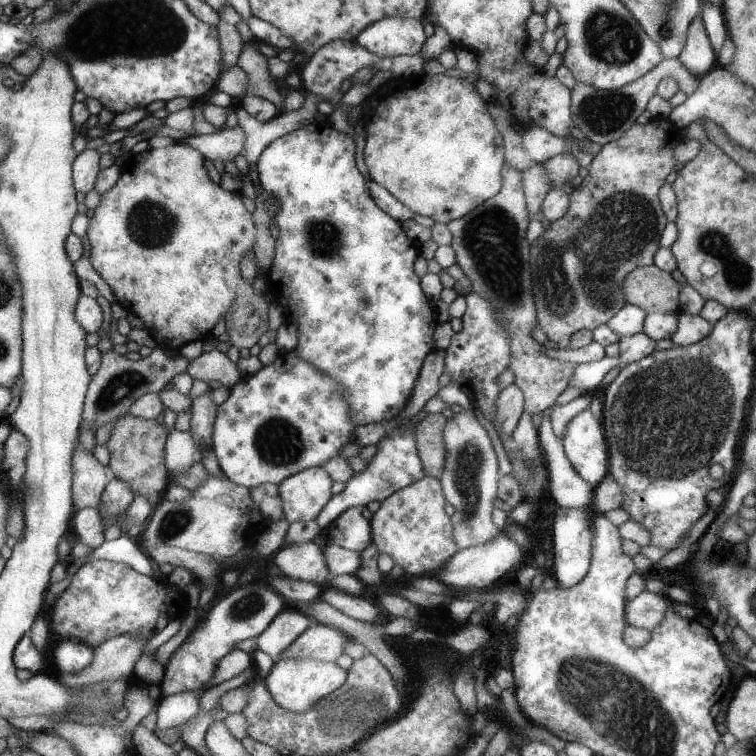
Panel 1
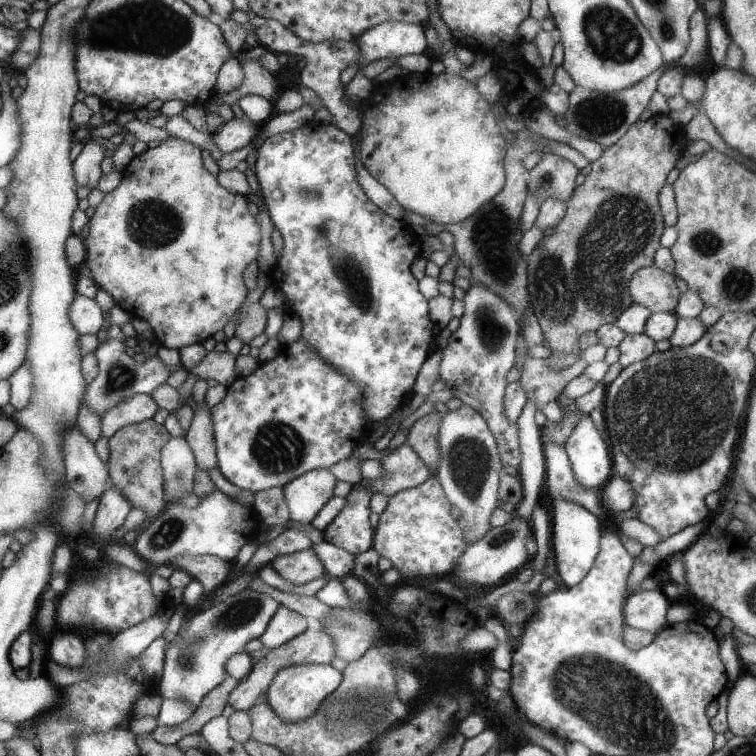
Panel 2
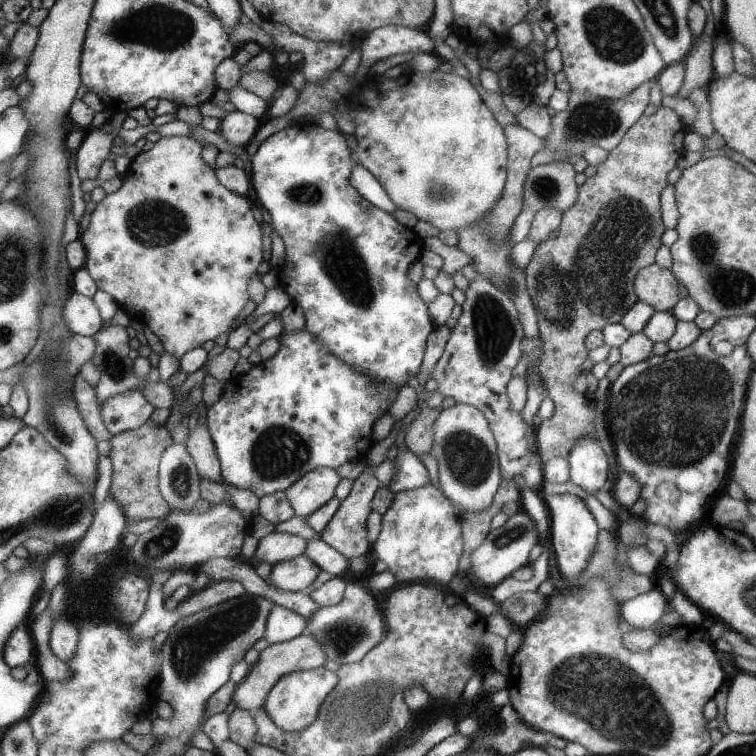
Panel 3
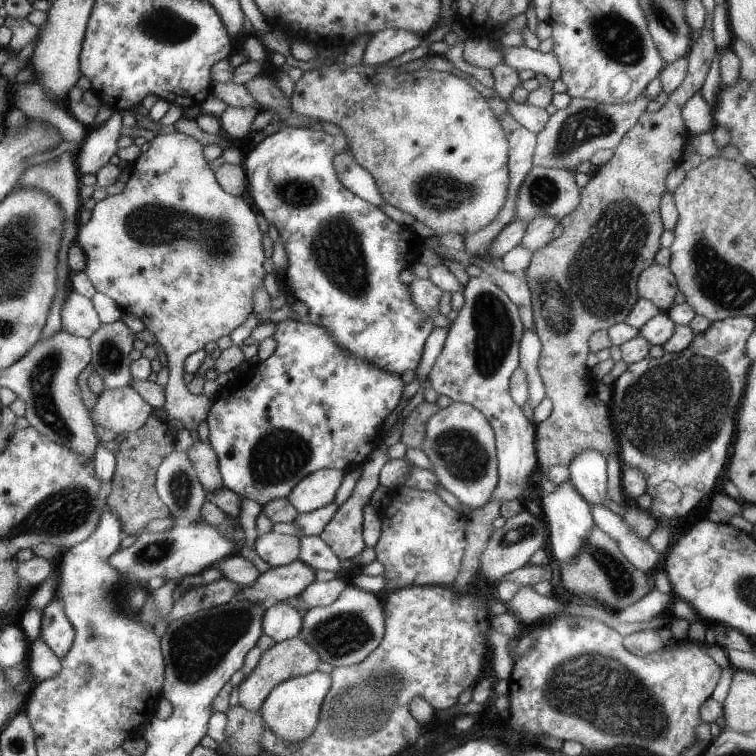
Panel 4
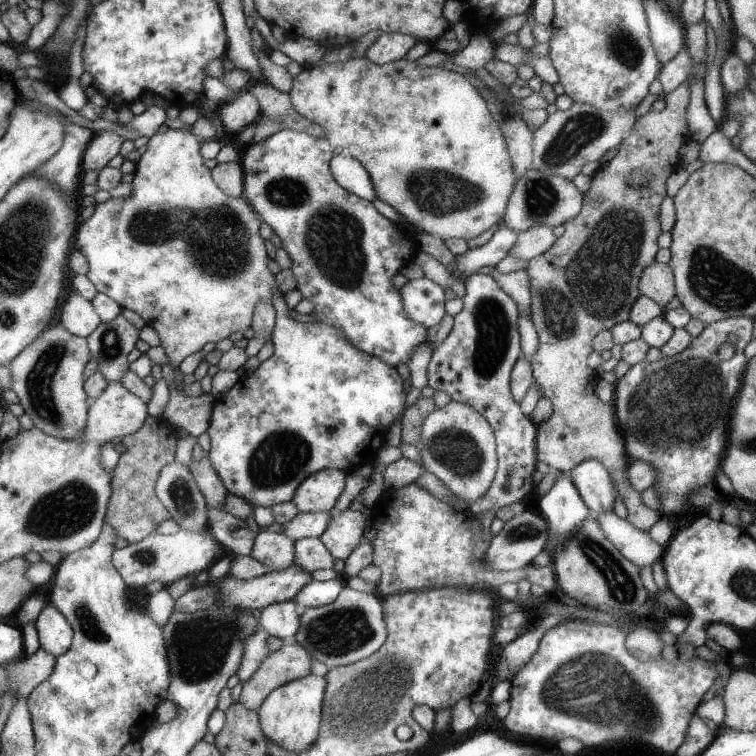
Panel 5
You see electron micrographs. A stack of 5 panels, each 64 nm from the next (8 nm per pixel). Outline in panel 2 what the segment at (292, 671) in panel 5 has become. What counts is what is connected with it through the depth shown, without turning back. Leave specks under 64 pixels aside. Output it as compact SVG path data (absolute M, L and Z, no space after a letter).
M311 625L310 628L294 636L286 643L272 649L262 649L261 652L261 658L252 663L251 670L247 673L247 676L242 678L237 683L237 686L228 694L227 703L235 711L246 711L249 707L252 707L261 695L266 694L270 682L282 668L289 665L329 664L335 652L334 638L330 637L326 632L322 632L317 625Z

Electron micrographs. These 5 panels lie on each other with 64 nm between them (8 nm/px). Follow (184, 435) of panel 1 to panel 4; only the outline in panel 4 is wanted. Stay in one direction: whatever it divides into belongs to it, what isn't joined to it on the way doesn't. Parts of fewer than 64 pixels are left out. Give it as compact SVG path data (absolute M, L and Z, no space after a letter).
M173 449L162 460L154 487L177 522L190 523L201 518L199 510L206 501L205 492L187 455Z

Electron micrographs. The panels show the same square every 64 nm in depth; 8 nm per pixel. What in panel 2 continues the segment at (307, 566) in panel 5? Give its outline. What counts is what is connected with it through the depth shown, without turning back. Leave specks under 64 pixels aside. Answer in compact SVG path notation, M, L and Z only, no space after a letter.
M323 540L312 544L310 548L323 565L324 572L329 578L341 579L349 572L351 573L354 558L351 553Z

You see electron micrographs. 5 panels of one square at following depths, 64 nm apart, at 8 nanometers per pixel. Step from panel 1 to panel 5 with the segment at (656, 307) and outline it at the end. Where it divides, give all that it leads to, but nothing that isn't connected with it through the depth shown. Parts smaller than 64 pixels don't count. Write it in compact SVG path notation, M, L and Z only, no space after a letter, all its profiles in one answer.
M651 263L642 271L638 292L663 308L675 294L673 269L669 264Z

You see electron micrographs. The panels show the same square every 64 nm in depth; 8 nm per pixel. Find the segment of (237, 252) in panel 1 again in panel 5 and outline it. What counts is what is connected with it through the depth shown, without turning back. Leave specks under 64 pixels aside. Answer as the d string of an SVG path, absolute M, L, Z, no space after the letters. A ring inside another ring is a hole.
M168 129L163 133L155 133L148 137L146 150L140 156L134 166L134 172L128 177L132 191L126 197L109 197L103 203L95 204L93 213L85 221L79 223L78 231L75 232L75 249L79 249L87 259L88 271L86 277L94 284L98 293L104 294L114 300L122 309L127 308L135 312L147 326L151 326L157 332L161 344L168 358L168 364L175 370L179 368L182 360L200 350L206 342L216 343L221 338L229 336L235 330L244 331L251 324L251 312L257 302L268 302L271 304L273 296L284 297L273 274L267 270L267 255L263 240L259 238L259 220L243 198L227 198L226 193L215 184L211 172L203 166L203 157L199 154L200 142L195 135L189 131L179 129ZM173 386L167 388L169 398L162 412L162 419L183 428L191 436L199 436L208 427L212 403L206 396L190 397Z

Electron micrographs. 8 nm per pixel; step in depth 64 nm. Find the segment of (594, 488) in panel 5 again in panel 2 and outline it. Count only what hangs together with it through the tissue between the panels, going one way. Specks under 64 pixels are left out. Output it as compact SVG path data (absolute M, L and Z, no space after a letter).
M587 414L579 419L562 446L568 456L573 478L581 486L601 488L613 473L609 446L601 440Z

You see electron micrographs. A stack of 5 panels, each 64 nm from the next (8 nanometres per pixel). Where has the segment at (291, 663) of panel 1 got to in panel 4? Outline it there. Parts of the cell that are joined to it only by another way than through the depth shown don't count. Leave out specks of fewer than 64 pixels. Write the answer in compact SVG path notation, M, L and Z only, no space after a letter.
M315 670L279 683L266 695L265 702L258 710L262 716L262 723L289 743L305 740L318 724L319 706L322 706L322 700L329 692L332 680L329 674Z

